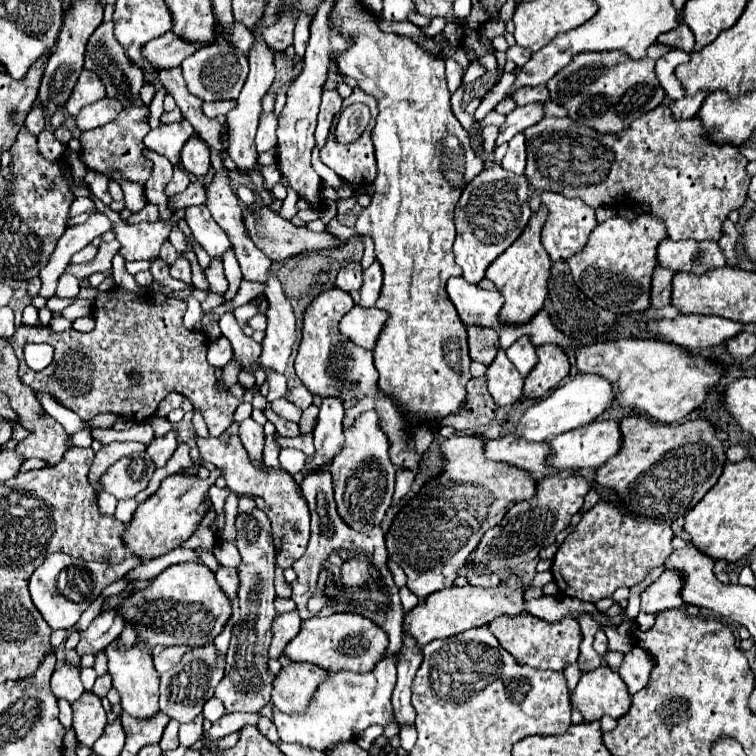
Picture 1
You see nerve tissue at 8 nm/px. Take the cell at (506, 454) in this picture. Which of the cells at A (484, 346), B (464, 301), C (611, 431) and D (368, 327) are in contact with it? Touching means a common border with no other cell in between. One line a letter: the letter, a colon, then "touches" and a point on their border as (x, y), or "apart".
A: apart
B: apart
C: touches (550, 455)
D: apart

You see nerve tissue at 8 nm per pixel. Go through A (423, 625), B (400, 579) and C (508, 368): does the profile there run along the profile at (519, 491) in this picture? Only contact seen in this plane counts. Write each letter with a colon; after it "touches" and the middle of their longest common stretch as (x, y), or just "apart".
A: touches (436, 591)
B: touches (400, 568)
C: apart

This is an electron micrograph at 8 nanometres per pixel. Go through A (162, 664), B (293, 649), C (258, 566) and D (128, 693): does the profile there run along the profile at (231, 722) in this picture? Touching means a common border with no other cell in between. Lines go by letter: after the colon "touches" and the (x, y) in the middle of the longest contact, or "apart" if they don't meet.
A: apart
B: apart
C: touches (241, 710)
D: apart

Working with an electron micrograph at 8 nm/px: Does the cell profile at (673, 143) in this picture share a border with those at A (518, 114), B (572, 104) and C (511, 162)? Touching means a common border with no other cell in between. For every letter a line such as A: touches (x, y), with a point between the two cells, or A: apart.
A: touches (534, 124)
B: touches (615, 132)
C: touches (525, 152)

